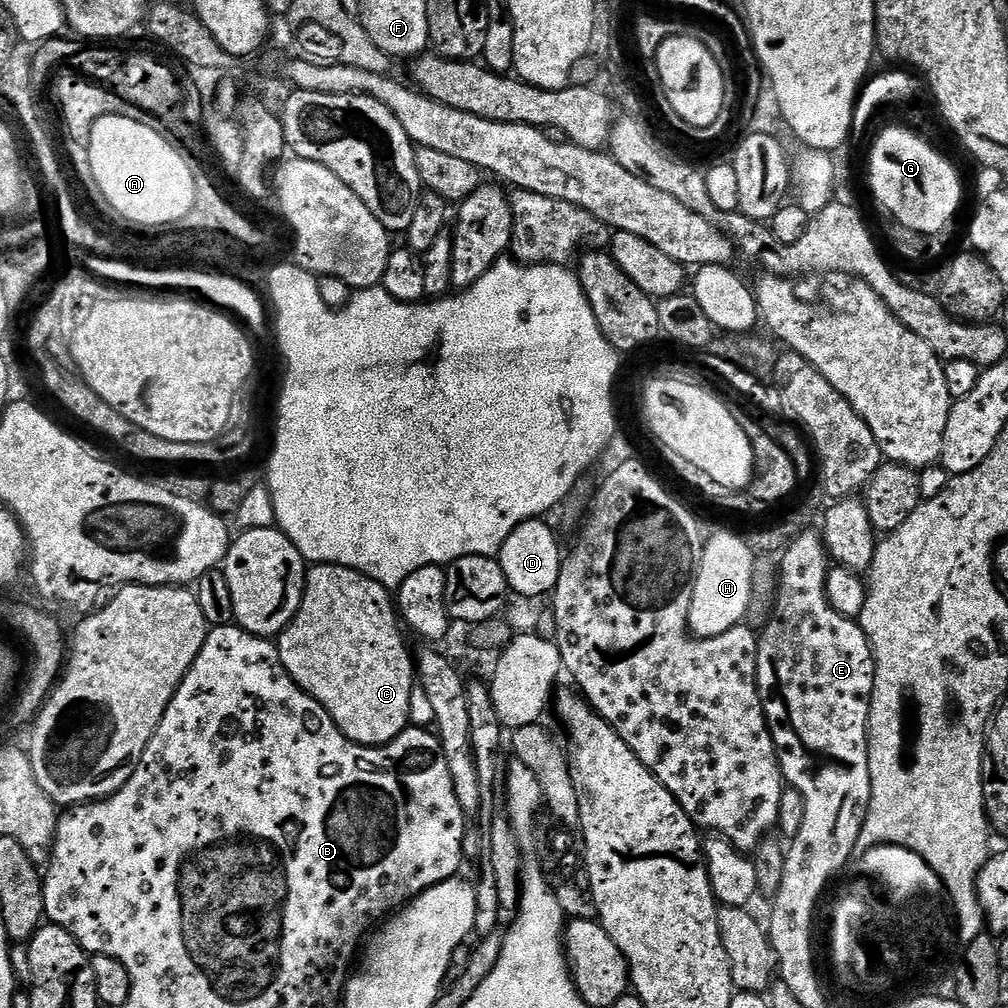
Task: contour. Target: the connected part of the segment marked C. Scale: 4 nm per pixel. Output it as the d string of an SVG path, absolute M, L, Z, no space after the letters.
M312 564L304 578L304 593L298 612L278 637L280 661L293 682L330 714L347 740L378 748L389 744L410 724L410 700L414 687L414 656L400 633L398 608L389 589L353 568L337 564Z

